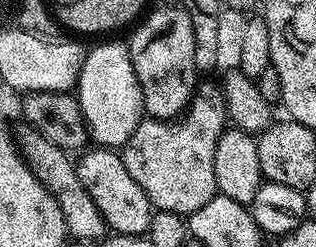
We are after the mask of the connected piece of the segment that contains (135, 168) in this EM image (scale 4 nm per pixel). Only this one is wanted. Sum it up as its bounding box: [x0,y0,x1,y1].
[121,81,227,215]

